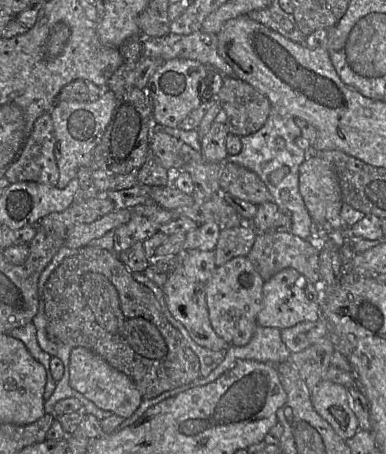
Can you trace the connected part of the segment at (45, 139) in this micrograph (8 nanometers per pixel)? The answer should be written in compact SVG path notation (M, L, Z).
M50 111L35 121L23 152L8 168L4 178L11 184L34 182L57 186L59 169L55 147L56 137Z

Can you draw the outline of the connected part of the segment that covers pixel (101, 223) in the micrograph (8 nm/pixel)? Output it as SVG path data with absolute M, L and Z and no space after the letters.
M115 209L95 222L76 224L69 229L64 246L70 249L81 249L108 232L126 224L130 217L131 209Z

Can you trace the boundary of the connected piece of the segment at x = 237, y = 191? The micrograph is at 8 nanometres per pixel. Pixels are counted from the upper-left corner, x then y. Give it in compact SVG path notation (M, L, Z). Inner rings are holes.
M228 161L223 163L220 188L222 192L256 206L273 201L266 185L256 173Z

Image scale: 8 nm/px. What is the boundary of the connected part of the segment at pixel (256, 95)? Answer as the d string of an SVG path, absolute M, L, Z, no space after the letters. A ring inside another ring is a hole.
M236 76L224 77L217 99L226 112L229 133L239 137L260 130L272 108L267 97Z

